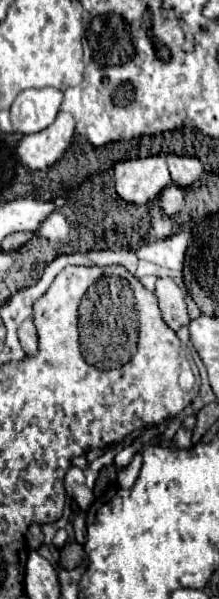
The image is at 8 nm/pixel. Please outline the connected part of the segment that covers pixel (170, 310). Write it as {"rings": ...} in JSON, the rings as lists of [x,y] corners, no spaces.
{"rings":[[[161,277],[157,281],[155,295],[159,299],[161,317],[173,331],[179,331],[183,325],[189,325],[191,319],[185,305],[185,293],[171,277]]]}

